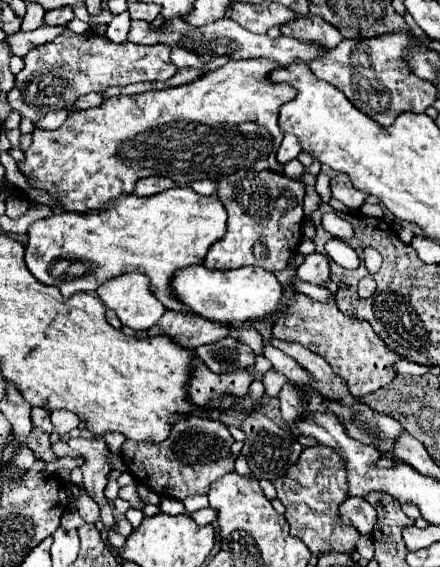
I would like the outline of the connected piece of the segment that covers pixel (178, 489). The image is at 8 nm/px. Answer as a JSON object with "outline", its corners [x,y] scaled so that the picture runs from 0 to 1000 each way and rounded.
{"outline":[[[434,734],[393,748],[384,772],[361,783],[284,776],[275,808],[311,854],[343,861],[361,875],[420,882],[425,875],[470,871],[484,847],[502,843],[516,832],[530,832],[534,811],[520,797],[525,783],[530,772],[507,744],[461,734]]]}

